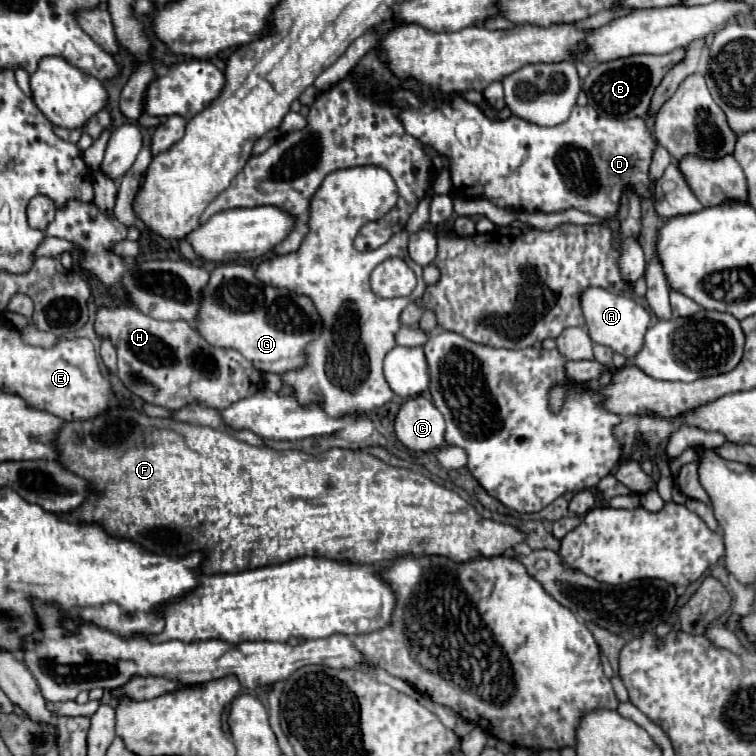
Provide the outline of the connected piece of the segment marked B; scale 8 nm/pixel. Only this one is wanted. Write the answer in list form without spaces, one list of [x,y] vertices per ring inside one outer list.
[[[676,48],[674,52],[662,56],[640,54],[640,56],[628,56],[628,58],[596,64],[590,70],[590,74],[584,78],[584,92],[588,96],[588,104],[596,108],[600,116],[608,116],[608,118],[628,120],[632,116],[646,116],[656,86],[662,82],[662,78],[670,68],[674,68],[680,60],[684,60],[684,52],[686,48]]]

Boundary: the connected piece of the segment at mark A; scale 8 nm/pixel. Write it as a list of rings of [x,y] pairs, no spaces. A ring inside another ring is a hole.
[[[588,288],[582,294],[582,312],[586,318],[588,334],[596,344],[612,348],[616,354],[622,354],[628,360],[634,360],[636,352],[644,346],[644,332],[650,326],[650,312],[640,306],[636,300],[622,296],[622,294],[612,294],[604,288]]]

